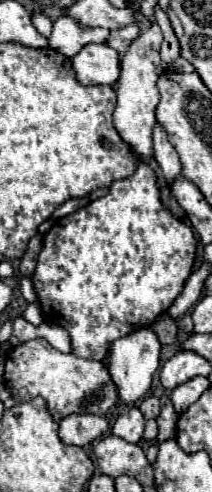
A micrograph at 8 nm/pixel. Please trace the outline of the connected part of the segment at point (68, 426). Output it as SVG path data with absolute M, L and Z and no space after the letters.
M66 416L60 422L60 440L64 444L74 444L74 446L88 446L94 440L102 438L108 432L108 420L102 416Z

